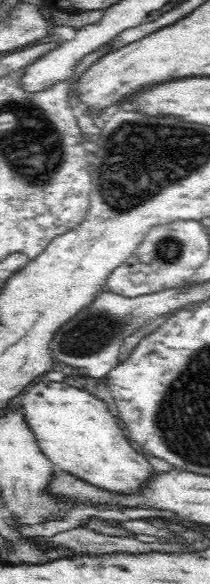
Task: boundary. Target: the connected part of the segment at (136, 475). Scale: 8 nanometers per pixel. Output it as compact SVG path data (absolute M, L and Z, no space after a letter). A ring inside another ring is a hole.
M39 379L30 382L20 393L20 407L23 420L33 433L40 451L58 469L76 474L106 489L132 489L132 485L136 485L136 481L140 481L140 477L144 477L144 473L150 469L150 465L142 461L140 453L132 449L130 443L133 442L126 435L120 421L112 416L106 403L92 394L91 389L78 389L64 381Z

